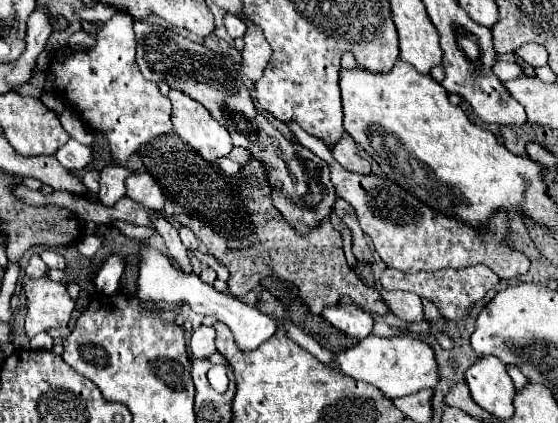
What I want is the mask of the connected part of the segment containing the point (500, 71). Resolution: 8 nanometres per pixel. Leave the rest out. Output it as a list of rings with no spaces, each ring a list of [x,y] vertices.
[[[497,61],[495,63],[495,75],[503,81],[511,81],[511,79],[519,79],[523,77],[523,69],[517,63],[505,63],[505,61]]]

